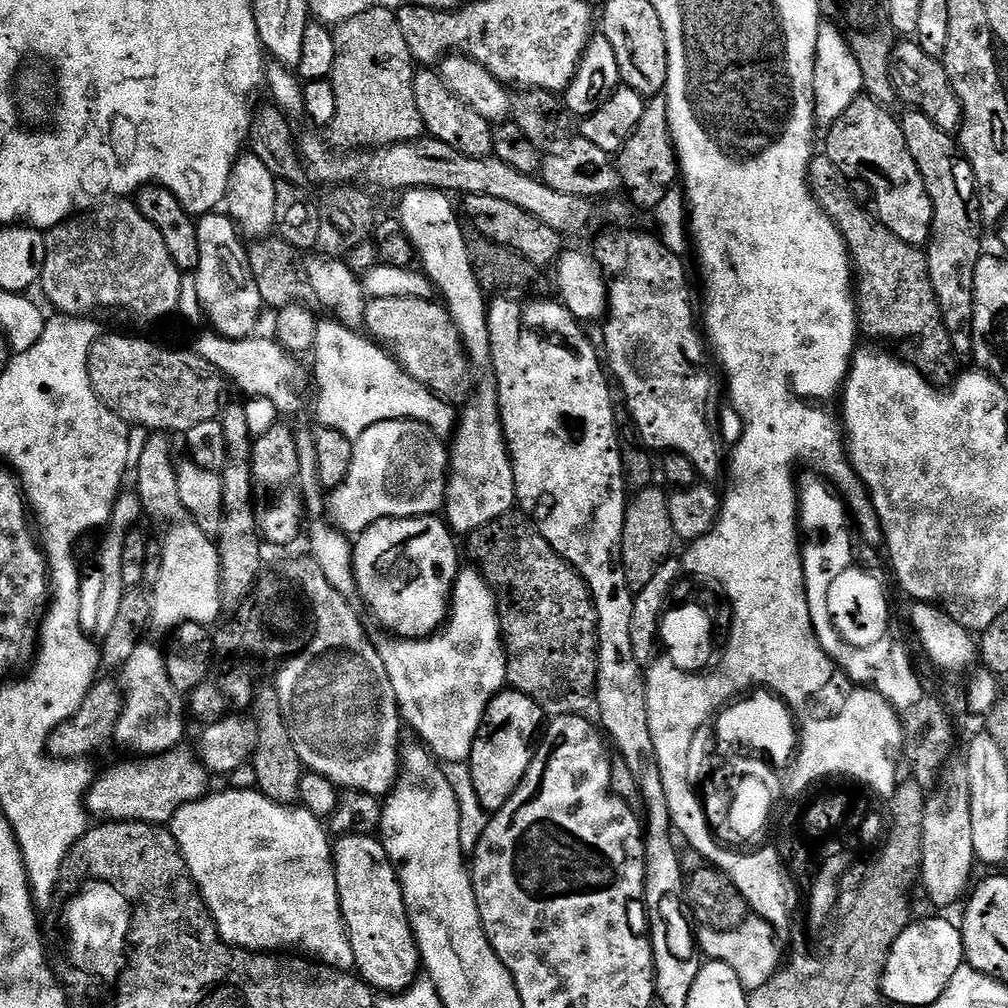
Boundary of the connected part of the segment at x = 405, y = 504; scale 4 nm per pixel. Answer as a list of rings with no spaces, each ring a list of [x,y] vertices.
[[[390,420],[370,426],[354,440],[346,478],[331,489],[331,523],[346,536],[355,538],[379,520],[437,515],[443,509],[448,489],[450,448],[444,443],[418,420]]]

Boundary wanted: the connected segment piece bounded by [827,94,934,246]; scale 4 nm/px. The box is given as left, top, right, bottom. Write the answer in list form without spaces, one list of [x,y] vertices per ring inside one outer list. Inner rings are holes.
[[[861,94],[854,102],[850,102],[850,110],[846,110],[846,114],[842,114],[842,118],[835,120],[827,129],[827,163],[837,164],[848,176],[861,176],[872,187],[872,196],[876,199],[874,212],[880,223],[885,224],[894,234],[898,234],[902,242],[924,246],[932,235],[934,201],[926,190],[916,159],[910,154],[901,121],[896,121],[888,112],[891,111],[885,105],[870,99],[867,94]]]

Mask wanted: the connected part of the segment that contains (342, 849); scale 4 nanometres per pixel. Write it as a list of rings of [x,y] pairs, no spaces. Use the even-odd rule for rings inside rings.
[[[375,835],[341,836],[334,844],[334,863],[340,909],[356,959],[355,971],[365,984],[381,988],[384,994],[399,994],[411,988],[422,972],[420,950],[408,921],[396,868],[383,844]]]

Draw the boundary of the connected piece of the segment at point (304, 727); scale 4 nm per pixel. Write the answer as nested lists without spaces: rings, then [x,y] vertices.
[[[295,543],[286,544],[284,546],[274,545],[269,547],[266,552],[269,567],[271,564],[277,572],[275,572],[277,577],[280,577],[289,585],[292,583],[296,586],[301,586],[307,600],[310,601],[312,614],[314,616],[314,634],[312,638],[309,637],[304,648],[297,652],[297,654],[290,656],[282,664],[285,665],[281,668],[276,681],[274,681],[274,687],[278,694],[278,702],[282,709],[283,720],[286,722],[287,733],[290,735],[291,745],[294,746],[294,750],[297,751],[298,758],[303,762],[305,769],[315,769],[317,767],[316,760],[321,760],[322,763],[328,764],[328,768],[324,766],[321,767],[319,771],[323,777],[327,778],[338,788],[354,790],[379,798],[385,797],[395,788],[402,767],[402,739],[400,740],[400,732],[401,730],[404,730],[404,723],[400,714],[400,707],[397,706],[397,695],[394,693],[394,688],[390,686],[389,675],[386,674],[386,668],[384,668],[382,658],[376,651],[373,641],[366,638],[366,630],[355,608],[350,604],[352,603],[351,599],[342,595],[342,593],[338,592],[338,590],[332,586],[332,583],[326,578],[325,573],[323,573],[323,569],[321,569],[316,559],[309,554],[309,551],[306,551],[305,549],[300,550],[298,547],[299,545],[296,545]]]

